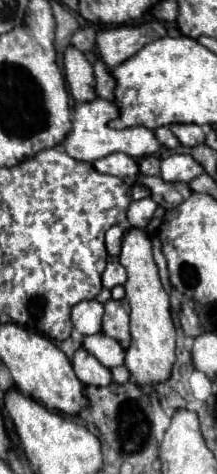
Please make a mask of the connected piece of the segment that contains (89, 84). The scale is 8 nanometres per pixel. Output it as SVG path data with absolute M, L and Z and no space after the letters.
M69 46L65 50L63 58L65 66L65 78L69 84L69 90L77 102L91 102L97 98L95 94L95 76L93 66L85 58L83 52L79 52L75 46Z

